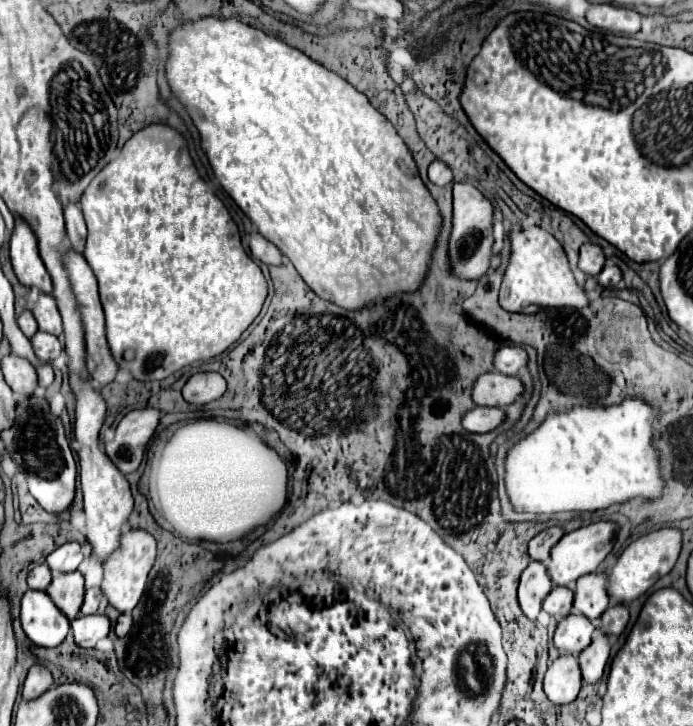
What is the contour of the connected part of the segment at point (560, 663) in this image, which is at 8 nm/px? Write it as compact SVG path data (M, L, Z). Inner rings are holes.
M560 655L546 671L544 693L554 705L568 705L576 699L582 687L576 655Z

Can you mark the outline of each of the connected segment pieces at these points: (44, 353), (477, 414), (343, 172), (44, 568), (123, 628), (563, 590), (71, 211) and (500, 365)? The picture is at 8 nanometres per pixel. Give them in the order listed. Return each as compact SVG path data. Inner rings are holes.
M36 331L36 335L30 341L32 341L36 357L44 363L54 361L62 351L62 343L58 341L58 337L50 335L50 333L44 333L44 331Z
M474 407L462 415L462 427L470 433L488 433L504 421L504 411L496 407Z
M198 19L196 23L180 23L168 35L168 59L166 59L166 81L170 91L182 103L192 123L200 133L200 145L206 153L212 171L224 191L236 201L236 205L252 219L258 233L272 241L296 267L306 285L322 299L332 301L344 309L366 307L380 297L390 297L392 293L412 291L420 287L424 273L428 269L430 251L440 231L440 211L428 189L424 187L416 163L384 115L380 115L348 81L328 71L320 63L312 61L302 51L286 45L284 41L266 35L262 29L240 23L238 19Z
M36 565L30 573L28 573L28 587L30 589L40 589L44 591L50 585L52 577L50 577L50 569L48 565Z
M122 613L122 615L118 617L118 623L116 623L114 631L116 631L118 637L124 637L124 635L130 631L130 627L132 627L132 615L130 615L130 613Z
M554 587L544 599L544 611L552 617L568 617L572 613L574 593L568 587Z
M76 203L64 205L64 219L66 219L66 235L70 239L72 249L82 253L84 241L86 241L86 223L80 207Z
M502 345L494 355L494 369L502 375L518 375L518 371L526 365L528 355L522 347Z

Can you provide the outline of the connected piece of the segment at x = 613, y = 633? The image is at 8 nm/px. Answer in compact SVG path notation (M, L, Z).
M614 605L610 609L604 611L604 615L600 617L600 631L604 631L604 635L608 637L618 637L628 625L628 609L624 605Z

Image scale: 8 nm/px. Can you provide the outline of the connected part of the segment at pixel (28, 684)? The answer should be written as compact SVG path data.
M36 665L28 671L28 677L22 685L22 699L24 701L32 701L36 697L40 697L44 691L48 691L52 687L52 675L48 669Z

